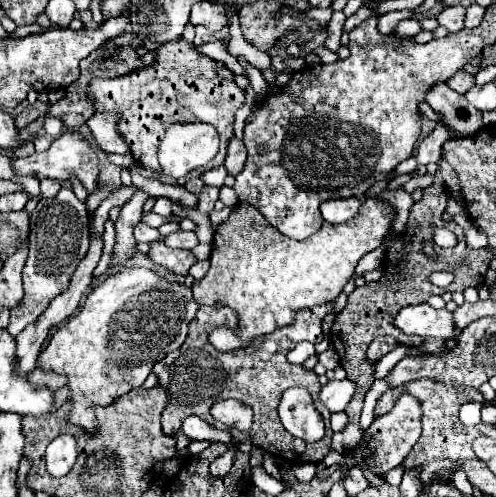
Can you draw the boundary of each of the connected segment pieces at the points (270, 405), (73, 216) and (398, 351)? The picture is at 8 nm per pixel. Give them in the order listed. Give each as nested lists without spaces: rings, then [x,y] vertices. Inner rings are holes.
[[[201,306],[197,310],[197,316],[189,324],[189,336],[187,336],[185,344],[179,350],[167,354],[163,360],[159,360],[153,366],[153,374],[159,378],[159,386],[169,396],[167,410],[163,410],[163,414],[161,414],[163,432],[175,434],[181,428],[181,422],[191,414],[195,414],[195,416],[199,416],[199,418],[203,418],[203,420],[207,420],[209,424],[215,426],[213,416],[209,416],[209,408],[215,402],[235,398],[235,400],[245,402],[253,408],[253,412],[255,412],[253,424],[265,424],[265,450],[267,452],[271,452],[275,458],[279,458],[281,462],[287,462],[287,464],[319,462],[331,450],[331,446],[329,446],[331,434],[333,434],[330,427],[331,413],[317,398],[319,390],[321,390],[317,374],[307,370],[305,366],[289,364],[285,356],[291,348],[295,348],[295,344],[299,344],[303,340],[316,340],[317,344],[323,339],[321,318],[315,316],[311,310],[303,310],[295,318],[295,324],[289,324],[287,328],[279,328],[279,330],[275,330],[267,336],[259,336],[247,348],[227,352],[227,354],[215,350],[207,340],[207,334],[215,326],[223,326],[223,324],[227,324],[229,328],[235,328],[237,316],[235,316],[235,312],[231,312],[231,308]],[[289,386],[307,388],[316,409],[325,416],[323,420],[326,421],[326,434],[319,442],[309,444],[305,440],[299,440],[299,438],[291,436],[281,426],[279,416],[277,416],[277,406],[279,406],[281,394]]]
[[[63,186],[53,198],[39,198],[35,210],[31,212],[31,234],[29,234],[29,256],[23,266],[23,288],[25,298],[15,312],[11,312],[11,322],[7,326],[9,334],[19,334],[27,324],[37,320],[41,312],[49,306],[53,296],[69,288],[71,276],[77,264],[85,258],[89,250],[89,214],[85,204],[77,200],[71,188]]]
[[[399,346],[396,349],[392,350],[379,362],[376,363],[375,365],[375,370],[374,370],[374,378],[375,379],[382,379],[384,378],[393,366],[401,360],[401,358],[404,358],[405,356],[420,356],[423,353],[420,350],[415,350],[413,348],[408,348],[406,346]]]

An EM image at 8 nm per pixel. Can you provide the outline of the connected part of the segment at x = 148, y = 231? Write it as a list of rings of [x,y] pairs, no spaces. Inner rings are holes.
[[[139,222],[135,226],[135,240],[137,242],[155,242],[159,238],[159,230],[157,228],[151,228],[151,226],[145,226],[143,222]]]

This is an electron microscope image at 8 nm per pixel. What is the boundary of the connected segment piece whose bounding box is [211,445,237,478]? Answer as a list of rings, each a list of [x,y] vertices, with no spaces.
[[[234,445],[233,448],[228,449],[224,455],[211,463],[211,476],[215,476],[215,478],[227,476],[234,464],[236,449],[237,447]]]

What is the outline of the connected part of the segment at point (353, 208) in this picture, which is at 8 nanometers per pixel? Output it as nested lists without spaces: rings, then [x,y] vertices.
[[[345,198],[345,200],[327,200],[321,204],[321,214],[329,224],[345,224],[359,214],[361,200]]]

